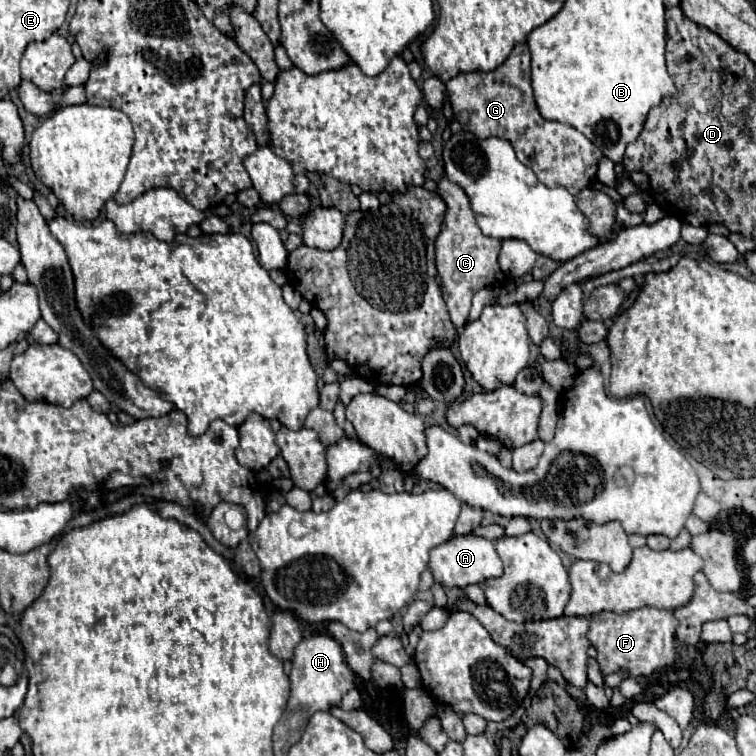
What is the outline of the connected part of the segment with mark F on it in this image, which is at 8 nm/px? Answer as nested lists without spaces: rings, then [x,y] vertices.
[[[641,607],[627,613],[597,613],[591,617],[589,641],[597,647],[599,667],[603,675],[609,675],[617,669],[629,669],[629,677],[637,679],[641,675],[649,677],[655,671],[671,665],[675,661],[675,629],[677,619],[667,609]]]

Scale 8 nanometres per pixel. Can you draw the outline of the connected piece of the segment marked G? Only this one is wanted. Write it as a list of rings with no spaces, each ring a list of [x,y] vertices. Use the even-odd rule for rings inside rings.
[[[517,43],[513,47],[511,55],[505,59],[505,63],[501,63],[497,69],[493,69],[489,73],[459,73],[457,77],[453,77],[447,83],[453,115],[461,123],[463,131],[469,131],[477,137],[491,137],[491,135],[493,137],[509,137],[509,141],[513,141],[513,149],[515,149],[519,161],[529,165],[543,185],[549,185],[549,187],[561,185],[571,195],[577,195],[581,189],[585,189],[593,183],[593,179],[597,175],[597,161],[603,157],[603,153],[583,133],[579,133],[571,125],[557,123],[557,121],[545,121],[539,115],[535,99],[531,95],[533,89],[531,89],[529,63],[531,63],[531,55],[529,55],[527,43]]]

